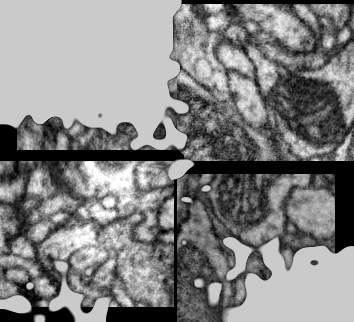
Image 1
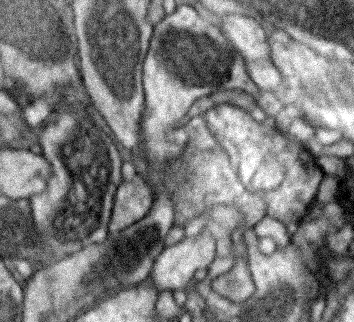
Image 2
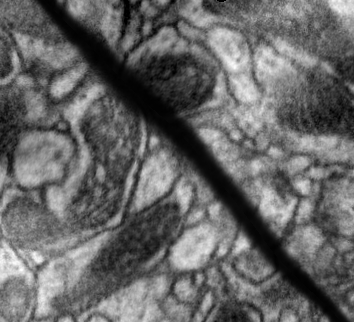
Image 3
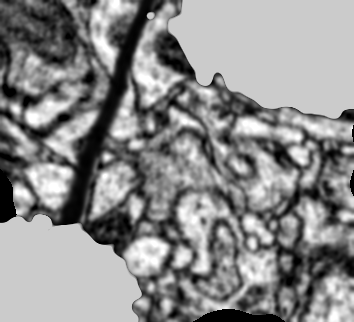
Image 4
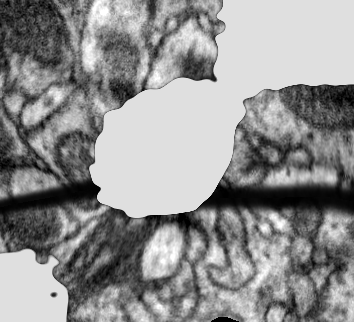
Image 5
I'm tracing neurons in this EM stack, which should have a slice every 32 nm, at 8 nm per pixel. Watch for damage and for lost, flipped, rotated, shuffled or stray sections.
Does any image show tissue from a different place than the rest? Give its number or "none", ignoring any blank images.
none

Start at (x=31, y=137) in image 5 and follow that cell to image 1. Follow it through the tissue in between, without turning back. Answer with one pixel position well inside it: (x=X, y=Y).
(x=246, y=193)

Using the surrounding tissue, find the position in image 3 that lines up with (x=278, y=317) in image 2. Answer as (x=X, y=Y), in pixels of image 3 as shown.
(x=295, y=300)

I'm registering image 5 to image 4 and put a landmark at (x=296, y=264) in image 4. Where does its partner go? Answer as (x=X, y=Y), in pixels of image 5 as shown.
(x=315, y=255)

